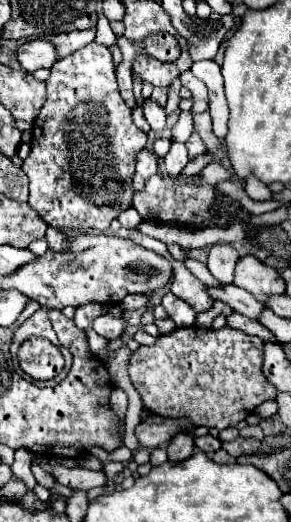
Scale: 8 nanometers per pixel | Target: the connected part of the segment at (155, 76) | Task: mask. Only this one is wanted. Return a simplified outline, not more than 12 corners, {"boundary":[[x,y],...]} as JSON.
{"boundary":[[185,39],[177,41],[181,55],[161,63],[143,49],[137,51],[133,71],[155,87],[171,81],[191,67]]}

